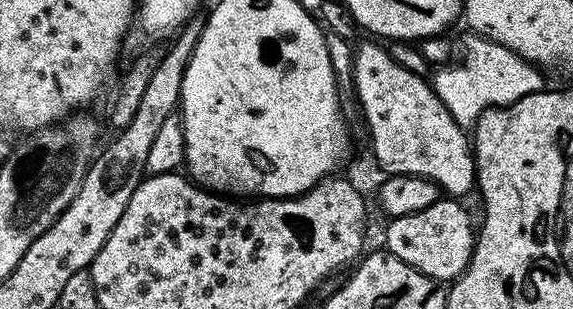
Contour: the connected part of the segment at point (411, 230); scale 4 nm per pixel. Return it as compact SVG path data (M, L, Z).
M441 197L421 213L390 220L387 227L386 250L396 255L405 265L425 273L436 281L453 281L469 265L475 248L476 228L471 228L471 215L455 197Z

